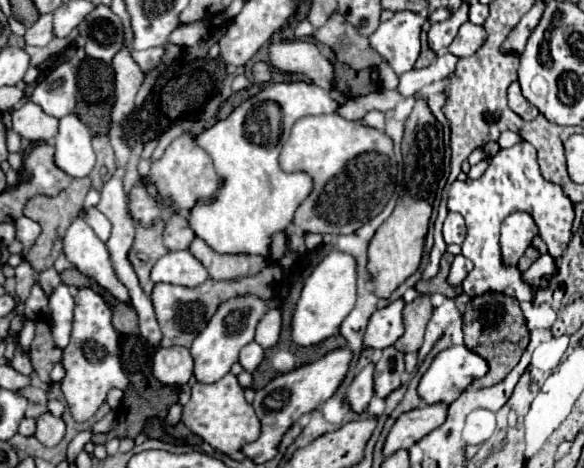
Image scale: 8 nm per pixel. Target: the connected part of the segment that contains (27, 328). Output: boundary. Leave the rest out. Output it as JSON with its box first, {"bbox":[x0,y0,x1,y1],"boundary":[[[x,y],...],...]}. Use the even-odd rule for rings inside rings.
{"bbox":[19,320,37,350],"boundary":[[[27,320],[25,326],[23,326],[23,330],[21,330],[21,334],[19,334],[19,344],[23,346],[23,350],[27,350],[27,346],[31,344],[31,340],[33,340],[33,336],[35,336],[35,324],[37,324],[37,322]]]}

